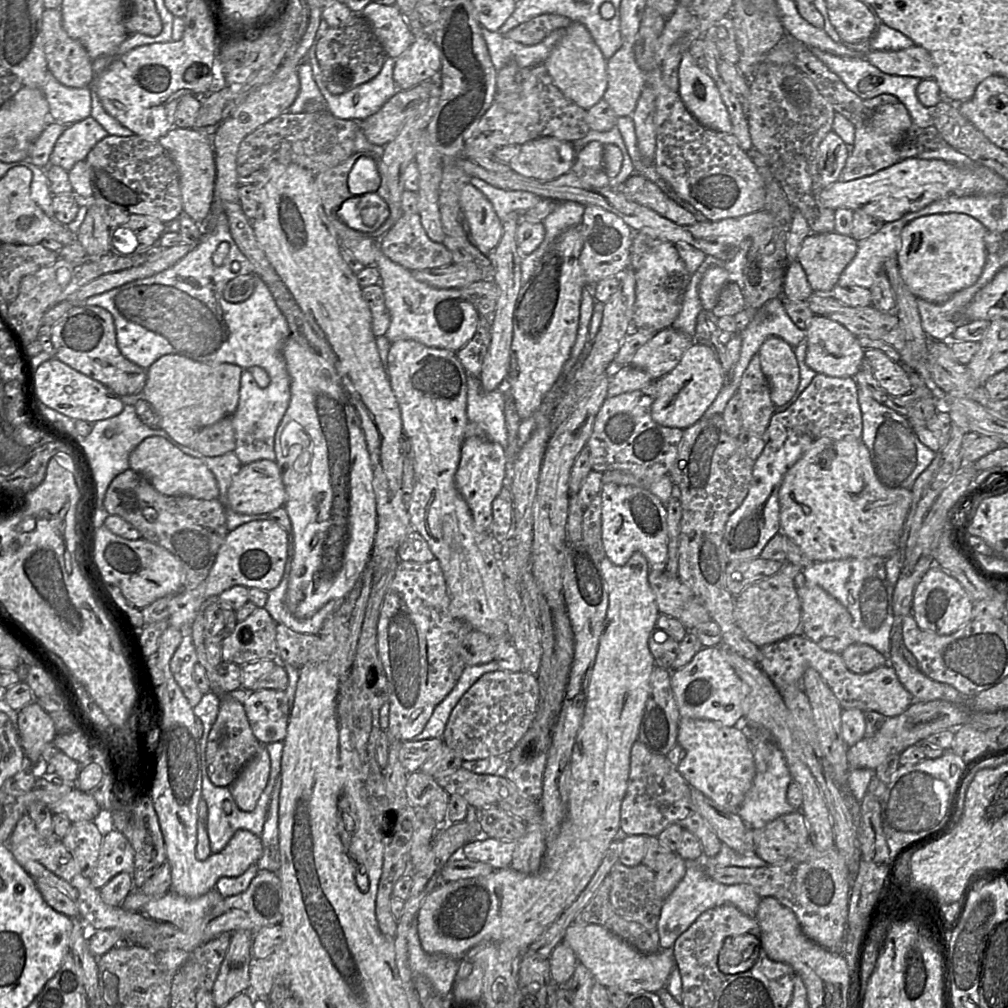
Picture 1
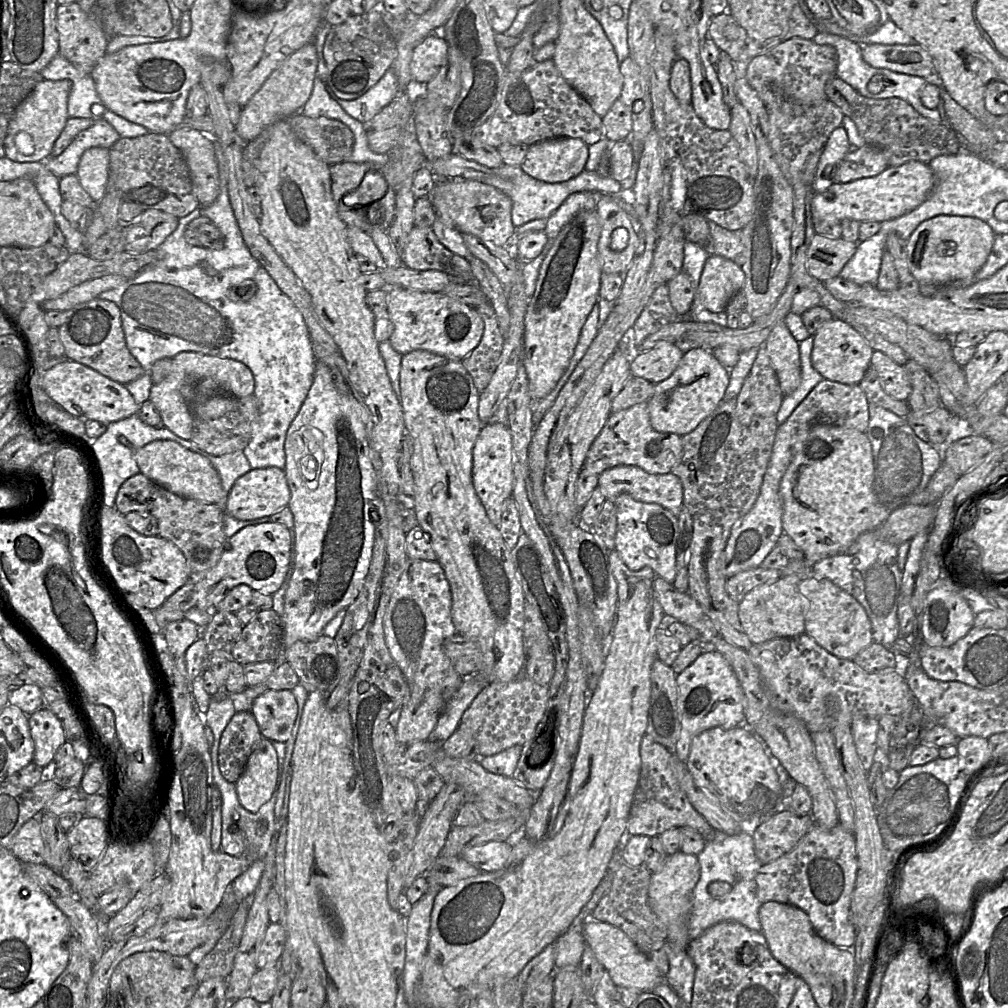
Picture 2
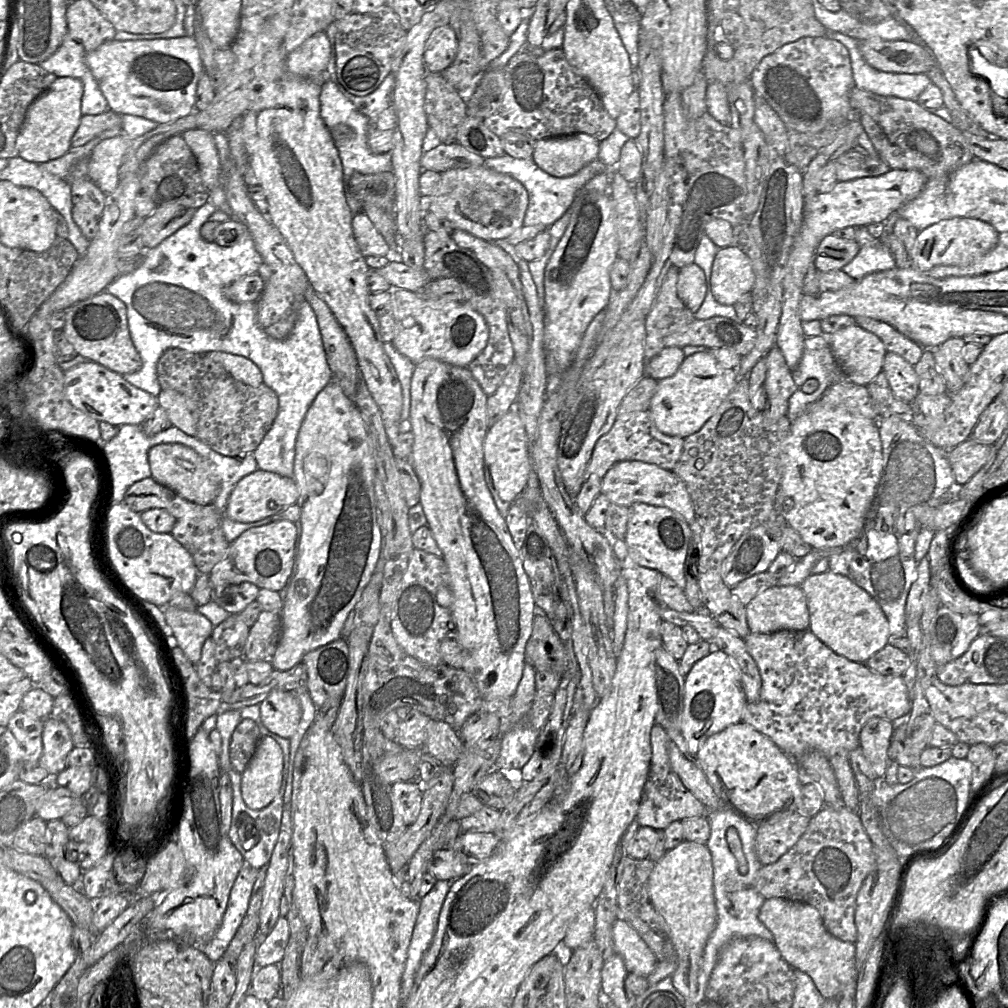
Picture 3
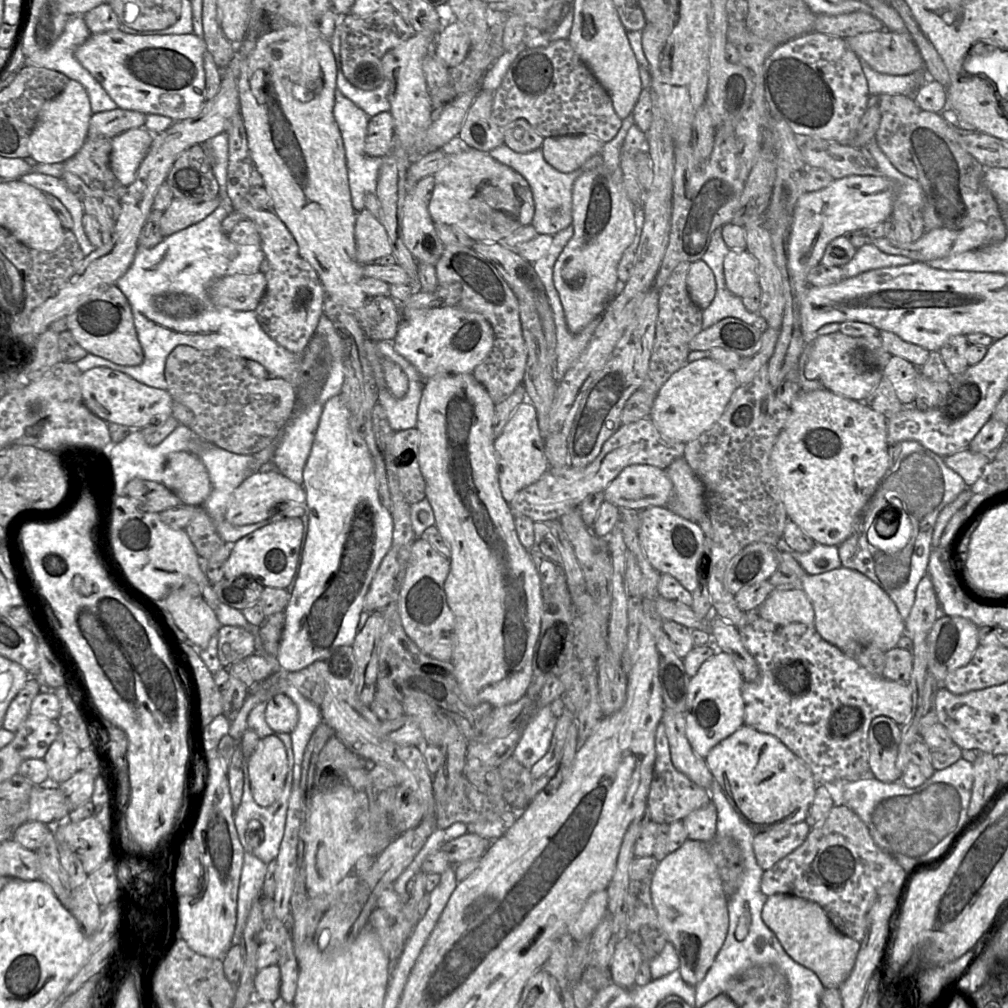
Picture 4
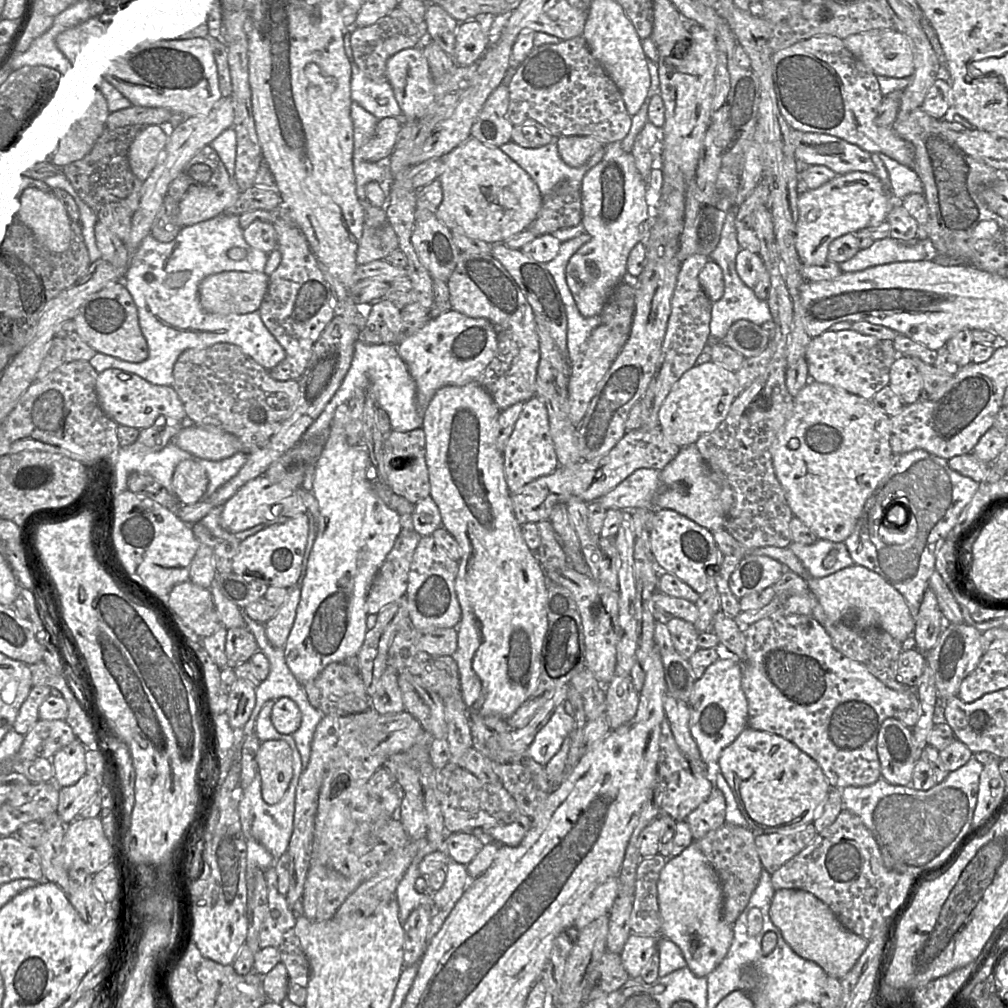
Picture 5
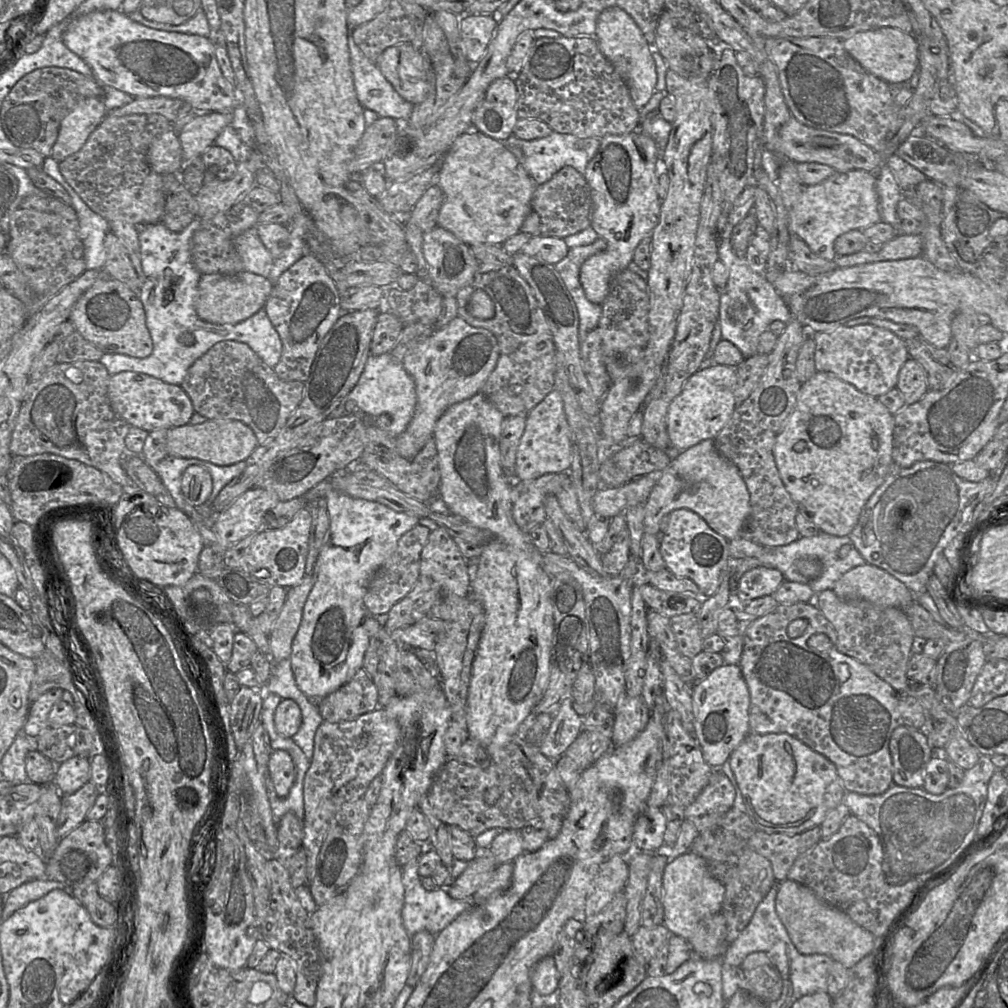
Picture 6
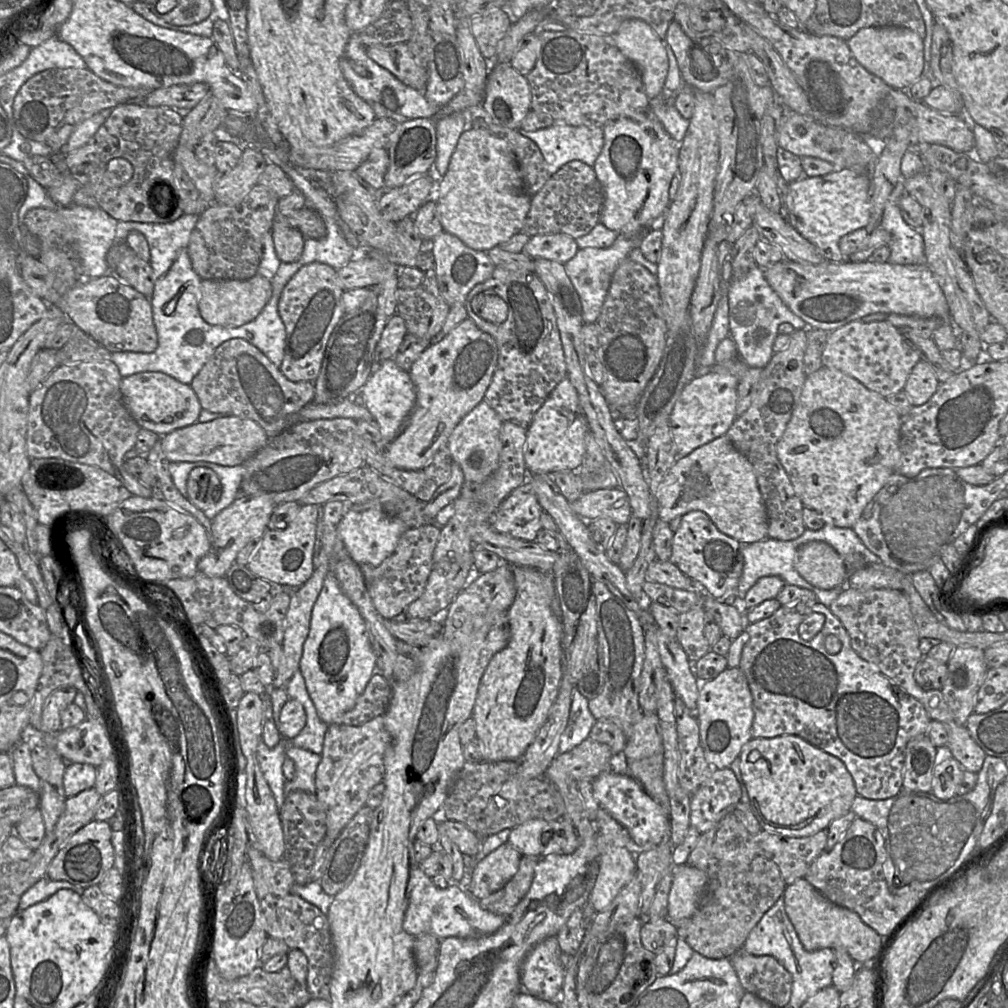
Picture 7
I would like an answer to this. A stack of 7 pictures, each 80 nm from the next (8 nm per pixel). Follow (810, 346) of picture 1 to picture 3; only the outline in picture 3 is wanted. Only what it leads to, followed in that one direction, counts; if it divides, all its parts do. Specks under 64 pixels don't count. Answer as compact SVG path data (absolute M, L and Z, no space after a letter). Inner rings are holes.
M857 325L827 335L827 342L846 379L867 386L882 371L887 350L874 334Z

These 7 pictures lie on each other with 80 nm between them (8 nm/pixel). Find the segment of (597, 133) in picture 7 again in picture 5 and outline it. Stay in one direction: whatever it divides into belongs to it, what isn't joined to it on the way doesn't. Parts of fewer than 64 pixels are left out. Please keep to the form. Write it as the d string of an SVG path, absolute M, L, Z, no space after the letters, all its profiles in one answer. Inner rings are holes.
M556 139L538 148L524 148L513 141L499 147L531 177L542 196L547 195L561 180L581 182L585 173L598 164L604 155L602 148L582 166L570 167L561 159Z

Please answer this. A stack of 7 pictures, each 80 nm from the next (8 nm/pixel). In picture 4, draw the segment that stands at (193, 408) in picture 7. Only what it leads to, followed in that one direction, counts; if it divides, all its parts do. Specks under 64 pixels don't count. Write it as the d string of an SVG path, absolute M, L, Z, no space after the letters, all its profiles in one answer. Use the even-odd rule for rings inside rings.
M95 367L83 372L80 388L86 407L107 423L142 429L149 424L159 424L171 416L174 399L167 390L147 386L108 367Z

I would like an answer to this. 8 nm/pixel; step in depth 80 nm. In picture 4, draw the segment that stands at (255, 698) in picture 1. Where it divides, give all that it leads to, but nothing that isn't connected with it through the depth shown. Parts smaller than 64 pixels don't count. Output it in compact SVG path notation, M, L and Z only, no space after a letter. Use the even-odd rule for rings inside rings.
M277 693L267 701L265 720L275 732L290 735L299 721L298 707L287 695Z

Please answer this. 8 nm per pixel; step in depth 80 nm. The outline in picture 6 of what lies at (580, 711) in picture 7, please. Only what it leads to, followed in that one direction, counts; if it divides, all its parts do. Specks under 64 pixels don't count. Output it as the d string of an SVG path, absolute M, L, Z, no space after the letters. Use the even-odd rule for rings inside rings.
M570 695L562 701L556 717L541 741L539 751L550 760L562 756L582 731L583 716L575 711L573 703Z

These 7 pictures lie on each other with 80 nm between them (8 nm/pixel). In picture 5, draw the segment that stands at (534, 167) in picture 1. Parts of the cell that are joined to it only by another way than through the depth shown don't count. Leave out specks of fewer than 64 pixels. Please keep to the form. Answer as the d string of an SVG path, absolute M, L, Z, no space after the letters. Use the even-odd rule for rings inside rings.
M571 136L556 139L561 159L570 167L580 167L598 150L603 143L593 137Z

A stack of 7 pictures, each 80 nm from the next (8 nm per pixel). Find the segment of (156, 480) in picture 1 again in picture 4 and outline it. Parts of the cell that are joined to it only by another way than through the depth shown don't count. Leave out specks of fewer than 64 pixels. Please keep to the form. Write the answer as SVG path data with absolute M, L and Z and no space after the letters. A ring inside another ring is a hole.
M187 451L170 453L164 464L162 484L174 492L183 505L202 506L212 483L203 462Z

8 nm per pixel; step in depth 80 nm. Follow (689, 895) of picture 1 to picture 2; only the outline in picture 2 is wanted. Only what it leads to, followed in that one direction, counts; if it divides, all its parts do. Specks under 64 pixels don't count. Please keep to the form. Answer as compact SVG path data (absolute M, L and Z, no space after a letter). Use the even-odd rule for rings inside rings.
M742 830L733 835L714 831L713 839L706 842L697 857L700 877L691 893L687 920L689 939L693 940L713 925L727 921L737 922L750 930L762 932L759 921L759 908L762 902L757 897L755 877L763 864L755 854L752 835ZM717 881L727 882L733 885L733 888L720 897L714 897L710 892L710 885Z

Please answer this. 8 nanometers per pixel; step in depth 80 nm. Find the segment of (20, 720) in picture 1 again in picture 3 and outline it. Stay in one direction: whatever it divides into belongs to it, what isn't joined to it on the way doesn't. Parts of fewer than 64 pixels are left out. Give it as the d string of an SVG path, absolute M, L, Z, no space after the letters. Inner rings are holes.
M52 718L44 719L43 752L39 763L51 776L56 776L67 767L67 756L75 747L67 726Z

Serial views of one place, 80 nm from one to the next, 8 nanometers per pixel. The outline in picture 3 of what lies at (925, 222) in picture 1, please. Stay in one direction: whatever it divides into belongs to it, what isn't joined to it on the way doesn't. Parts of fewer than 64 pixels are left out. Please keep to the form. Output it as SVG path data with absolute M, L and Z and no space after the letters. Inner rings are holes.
M954 217L941 220L918 233L911 249L912 266L926 273L938 265L969 265L996 245L998 234L989 223L976 218Z

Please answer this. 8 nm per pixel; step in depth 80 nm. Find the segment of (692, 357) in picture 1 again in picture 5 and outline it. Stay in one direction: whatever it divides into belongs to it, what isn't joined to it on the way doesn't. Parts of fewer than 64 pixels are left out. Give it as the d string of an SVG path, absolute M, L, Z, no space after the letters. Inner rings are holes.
M711 361L696 365L674 384L661 406L661 430L670 442L681 448L694 445L698 439L713 432L721 424L737 396L735 372Z

